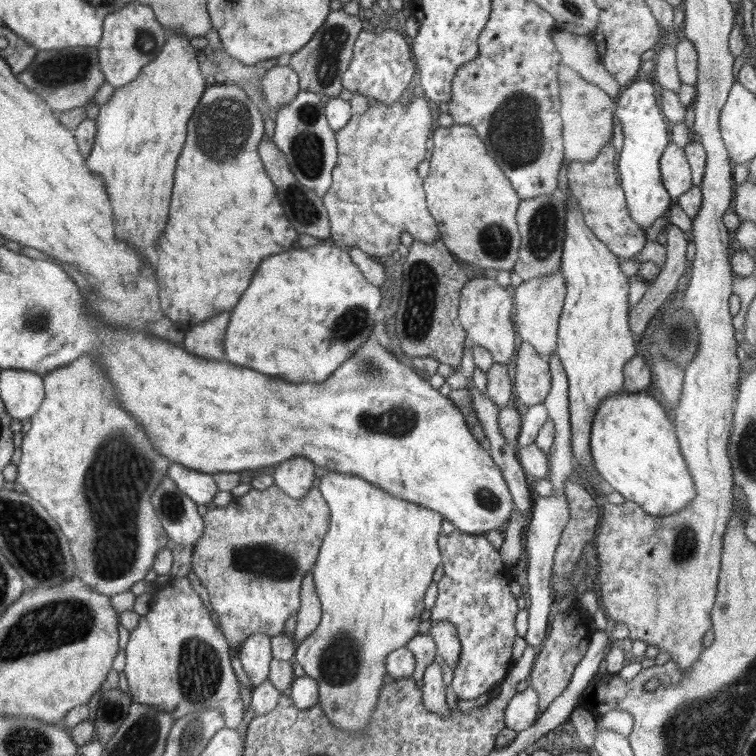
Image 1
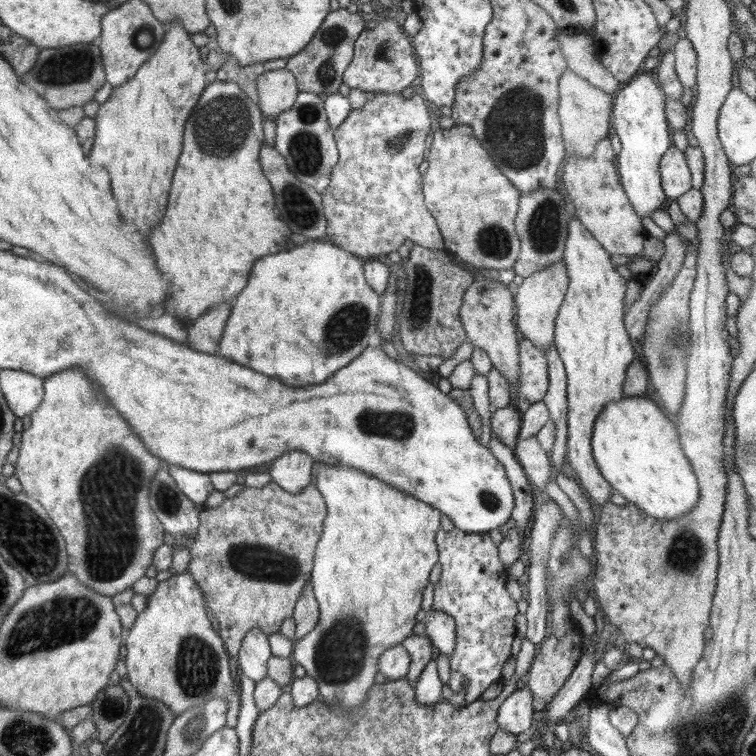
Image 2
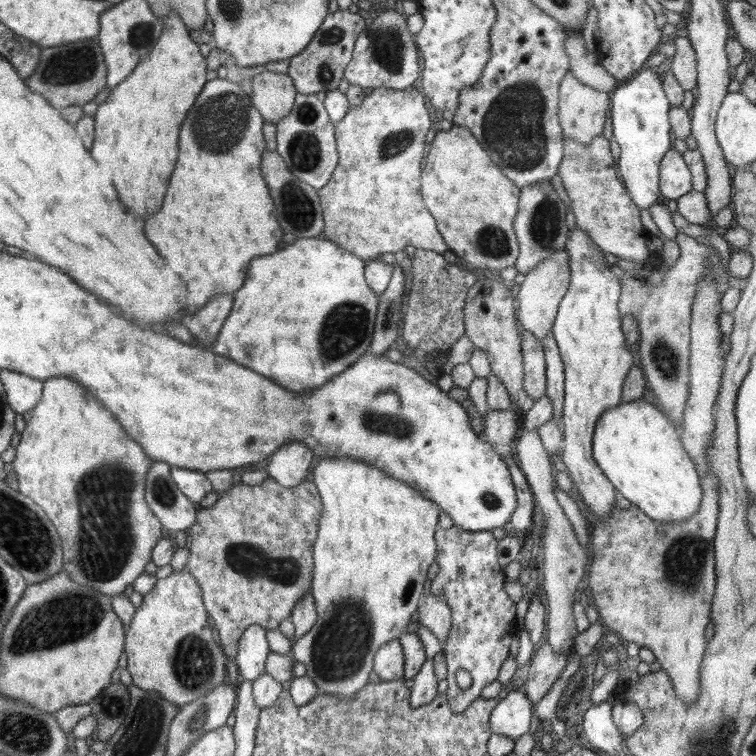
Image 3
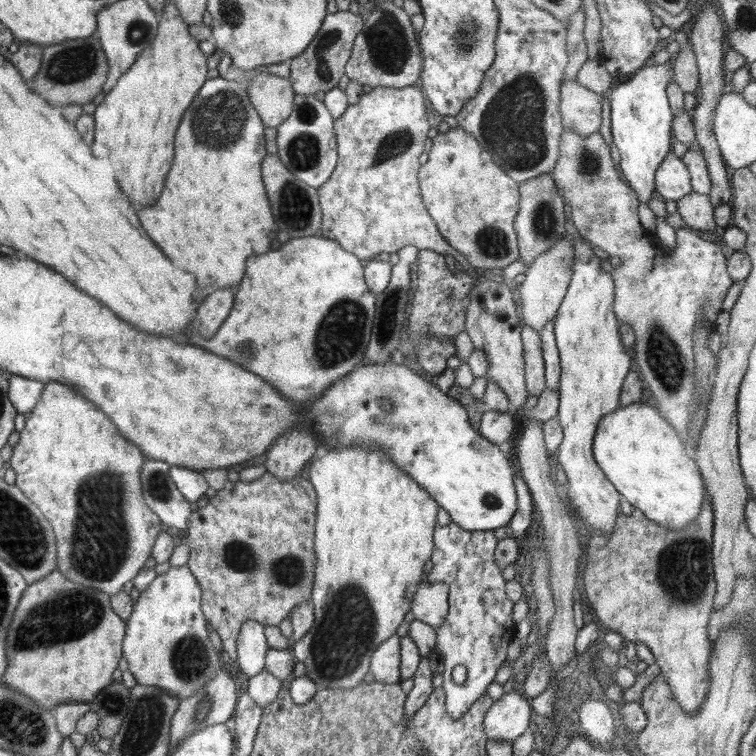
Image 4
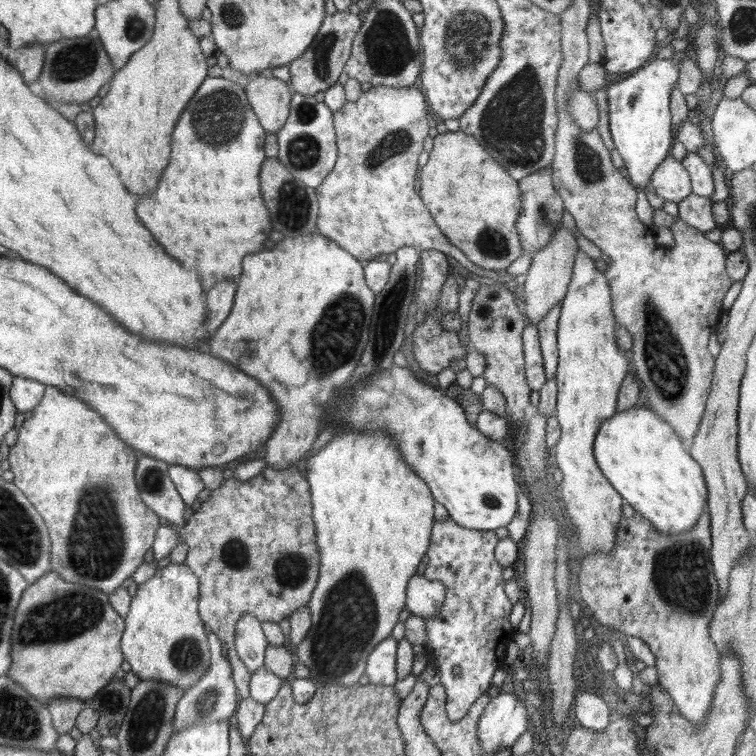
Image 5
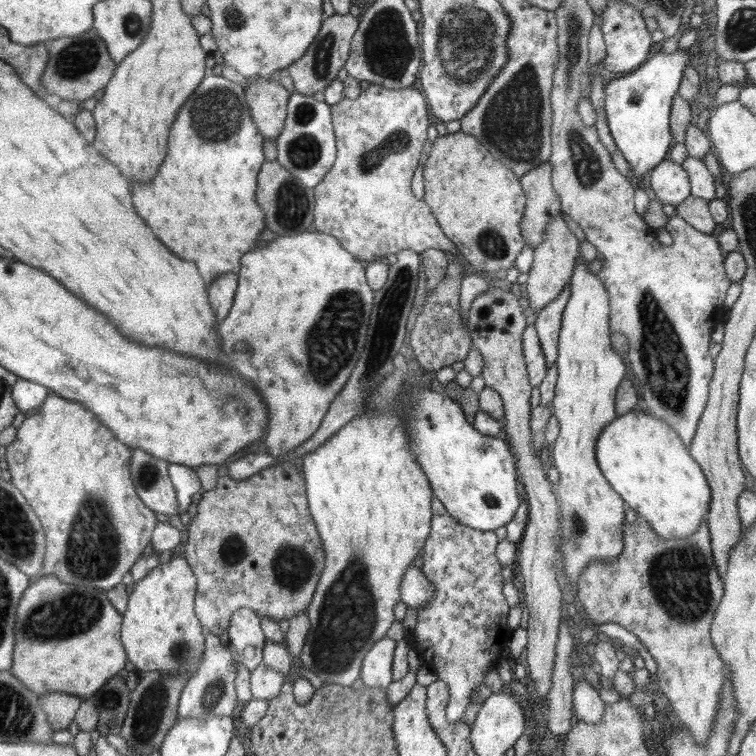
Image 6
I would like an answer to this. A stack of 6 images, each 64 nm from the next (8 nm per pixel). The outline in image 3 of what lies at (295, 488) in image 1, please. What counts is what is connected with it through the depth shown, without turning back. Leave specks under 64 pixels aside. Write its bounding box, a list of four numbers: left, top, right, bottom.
[268,441,314,487]

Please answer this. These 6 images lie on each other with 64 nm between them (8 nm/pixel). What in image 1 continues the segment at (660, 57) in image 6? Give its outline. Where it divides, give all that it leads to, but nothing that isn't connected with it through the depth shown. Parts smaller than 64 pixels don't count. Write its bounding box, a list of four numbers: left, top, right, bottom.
[615,79,675,230]

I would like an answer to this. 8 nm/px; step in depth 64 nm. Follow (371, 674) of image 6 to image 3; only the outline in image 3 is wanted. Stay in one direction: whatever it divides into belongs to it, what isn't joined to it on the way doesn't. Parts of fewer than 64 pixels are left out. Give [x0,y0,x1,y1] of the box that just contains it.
[373,639,404,681]

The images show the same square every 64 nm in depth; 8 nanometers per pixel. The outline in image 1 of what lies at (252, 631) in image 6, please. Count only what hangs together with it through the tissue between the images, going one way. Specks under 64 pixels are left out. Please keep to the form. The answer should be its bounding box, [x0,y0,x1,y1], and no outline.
[238,632,273,686]

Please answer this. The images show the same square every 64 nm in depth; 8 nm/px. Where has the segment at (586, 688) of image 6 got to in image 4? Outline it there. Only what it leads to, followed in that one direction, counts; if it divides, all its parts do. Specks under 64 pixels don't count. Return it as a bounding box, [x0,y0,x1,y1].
[578,700,616,745]

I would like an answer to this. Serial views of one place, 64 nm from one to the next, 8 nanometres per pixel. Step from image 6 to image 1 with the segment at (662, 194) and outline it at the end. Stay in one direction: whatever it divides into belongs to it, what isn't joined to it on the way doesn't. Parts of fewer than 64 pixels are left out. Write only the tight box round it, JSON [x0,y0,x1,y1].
[659,143,692,201]

